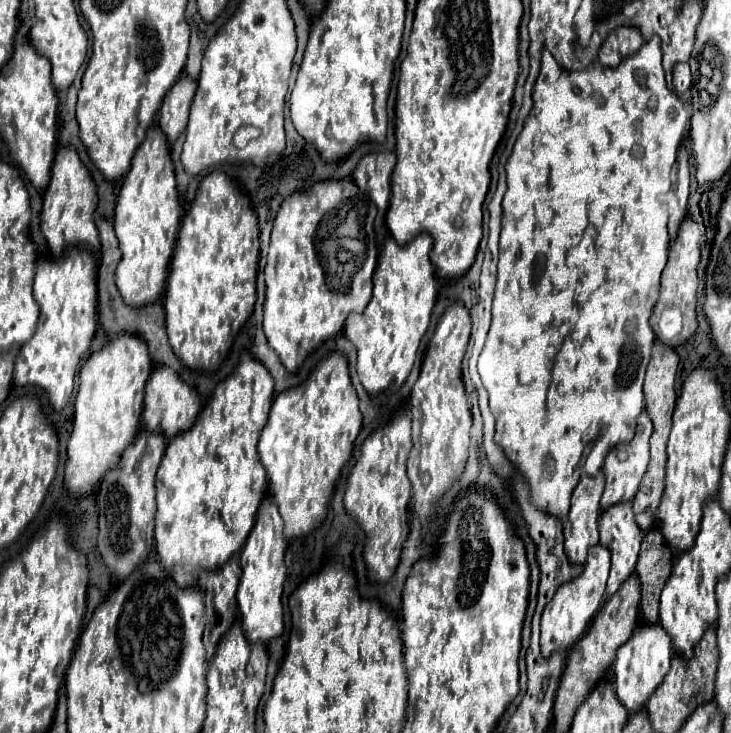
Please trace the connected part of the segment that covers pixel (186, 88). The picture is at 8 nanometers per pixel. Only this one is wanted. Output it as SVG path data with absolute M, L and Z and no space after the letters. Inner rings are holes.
M181 75L163 99L163 105L159 111L159 127L163 129L171 145L187 125L193 93L197 93L197 81Z

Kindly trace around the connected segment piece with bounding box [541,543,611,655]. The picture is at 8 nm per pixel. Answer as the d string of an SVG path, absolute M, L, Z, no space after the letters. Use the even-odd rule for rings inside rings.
M601 543L593 545L589 549L589 557L587 557L583 573L579 577L571 579L569 583L561 585L561 589L557 589L553 599L545 605L543 615L541 615L541 651L545 655L549 655L555 649L565 651L583 637L591 619L595 617L595 613L603 605L609 567L611 567L609 549L605 549Z

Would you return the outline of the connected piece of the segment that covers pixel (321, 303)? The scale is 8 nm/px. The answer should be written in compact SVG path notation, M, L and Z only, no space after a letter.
M327 179L307 191L291 193L273 221L265 267L265 319L263 331L287 371L297 371L303 359L329 337L341 333L351 311L361 313L371 299L371 277L377 265L377 207L351 179Z

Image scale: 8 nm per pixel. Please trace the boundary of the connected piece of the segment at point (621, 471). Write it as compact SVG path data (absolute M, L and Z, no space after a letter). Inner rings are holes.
M643 411L637 419L637 431L629 447L619 447L603 465L605 471L605 493L601 499L601 509L615 505L619 501L631 501L637 493L637 485L649 463L649 437L653 425L649 415Z

